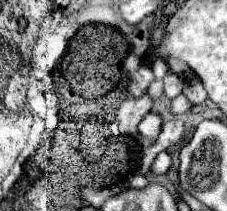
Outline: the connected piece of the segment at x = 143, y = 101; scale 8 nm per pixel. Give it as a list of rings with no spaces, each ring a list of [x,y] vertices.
[[[147,94],[141,98],[127,96],[117,110],[117,122],[119,122],[121,134],[137,136],[137,124],[141,122],[141,118],[147,112],[151,112],[151,104],[153,104],[153,100]]]

